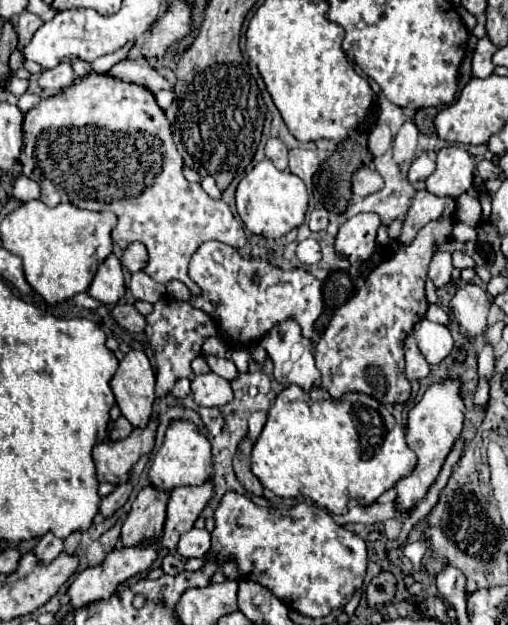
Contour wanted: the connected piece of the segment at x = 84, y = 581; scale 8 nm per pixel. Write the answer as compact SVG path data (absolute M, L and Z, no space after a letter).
M147 542L143 546L135 546L135 548L117 548L117 550L111 550L107 554L107 558L95 568L85 568L83 572L77 574L75 582L69 586L67 590L67 596L69 596L69 604L73 608L83 608L85 604L91 604L91 602L97 602L97 600L105 600L109 596L113 596L113 592L117 590L117 586L121 582L125 582L127 578L139 574L139 572L145 572L151 568L153 560L157 558L157 550L159 550L159 544L157 542Z

